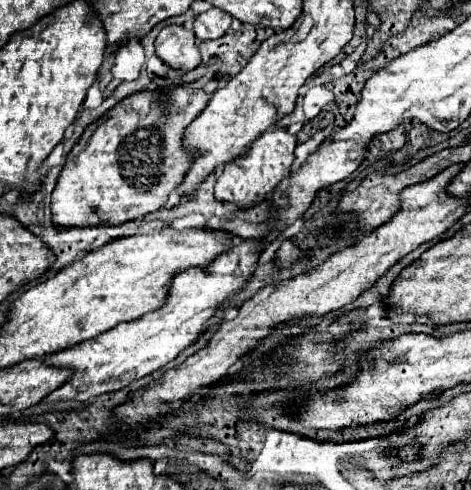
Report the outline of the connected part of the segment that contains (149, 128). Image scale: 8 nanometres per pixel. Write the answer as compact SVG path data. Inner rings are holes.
M171 86L171 88L161 88L159 92L157 90L143 90L143 92L137 92L125 100L121 100L115 108L111 108L103 118L97 120L97 130L91 134L85 150L83 150L83 142L77 144L69 156L67 156L67 162L61 170L61 176L59 176L59 182L53 190L53 200L51 200L51 214L53 214L53 226L55 228L85 228L85 226L117 226L117 224L125 224L125 222L131 222L131 220L137 220L137 218L143 218L145 214L149 212L155 212L159 208L163 208L167 204L167 198L171 194L173 188L177 188L183 178L185 178L185 172L187 168L191 166L193 162L193 156L187 154L189 150L183 148L183 132L185 128L201 114L201 110L207 106L209 102L209 94L205 94L203 90L195 90L195 88L181 88L181 86Z

